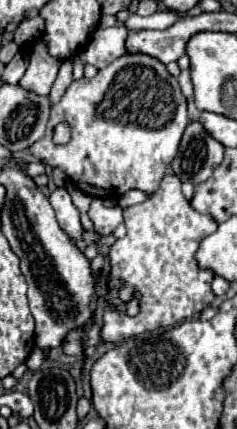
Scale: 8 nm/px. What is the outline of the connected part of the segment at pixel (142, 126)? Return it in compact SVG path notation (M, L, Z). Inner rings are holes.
M126 53L112 61L106 69L100 69L92 79L72 81L60 103L50 111L50 121L46 125L46 135L30 147L30 153L44 165L60 167L68 177L90 197L116 201L130 189L142 189L154 193L166 173L166 167L178 153L178 143L188 125L186 99L180 93L176 77L172 77L166 67L154 57L142 53ZM68 121L72 127L72 139L66 145L52 143L52 129L56 123Z

